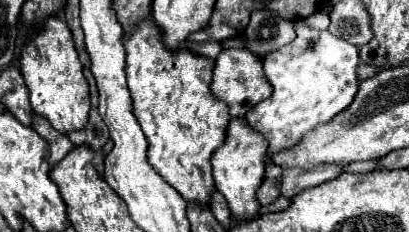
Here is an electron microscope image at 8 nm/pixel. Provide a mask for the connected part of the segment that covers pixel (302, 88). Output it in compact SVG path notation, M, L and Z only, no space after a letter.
M305 20L295 22L295 40L263 58L263 72L267 82L273 88L271 98L259 102L251 112L247 112L245 120L247 124L263 134L269 142L269 152L265 158L267 174L265 182L257 190L257 198L263 206L275 202L281 196L281 176L283 166L275 166L273 156L275 152L291 150L307 130L313 130L315 126L323 122L331 122L339 110L345 110L351 106L357 90L359 90L359 78L357 78L357 66L359 66L359 50L357 46L349 44L343 38L333 36L331 32L311 30Z

